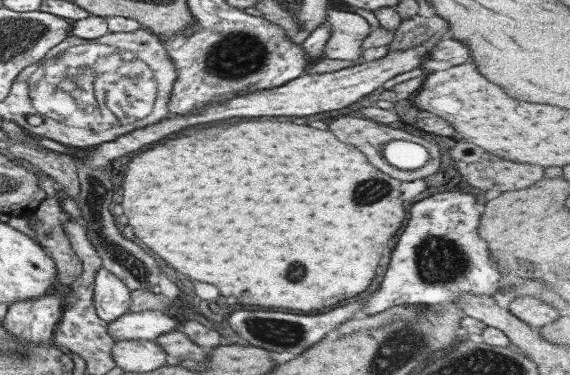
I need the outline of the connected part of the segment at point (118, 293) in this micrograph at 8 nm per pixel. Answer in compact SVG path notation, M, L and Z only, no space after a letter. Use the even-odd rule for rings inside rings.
M100 266L93 277L93 306L106 322L128 313L129 289L113 273Z

